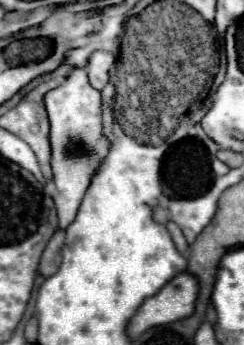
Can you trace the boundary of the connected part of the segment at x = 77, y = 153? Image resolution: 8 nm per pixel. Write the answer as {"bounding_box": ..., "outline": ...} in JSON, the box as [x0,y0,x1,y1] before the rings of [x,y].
{"bounding_box":[46,68,108,230],"outline":[[[74,68],[66,82],[46,94],[46,110],[50,118],[50,144],[52,144],[52,170],[54,184],[60,196],[54,200],[58,210],[58,226],[64,230],[76,218],[84,192],[92,174],[100,168],[102,158],[108,154],[108,142],[104,142],[100,122],[100,92],[90,86],[86,70]]]}

